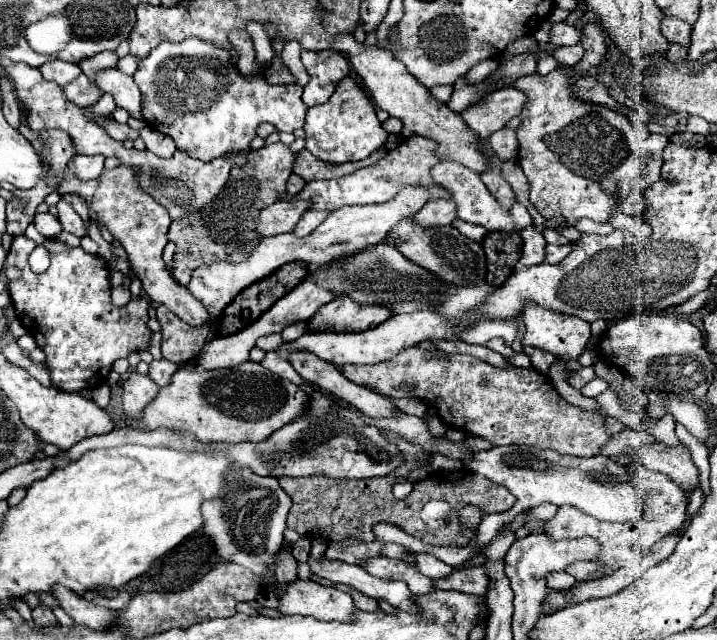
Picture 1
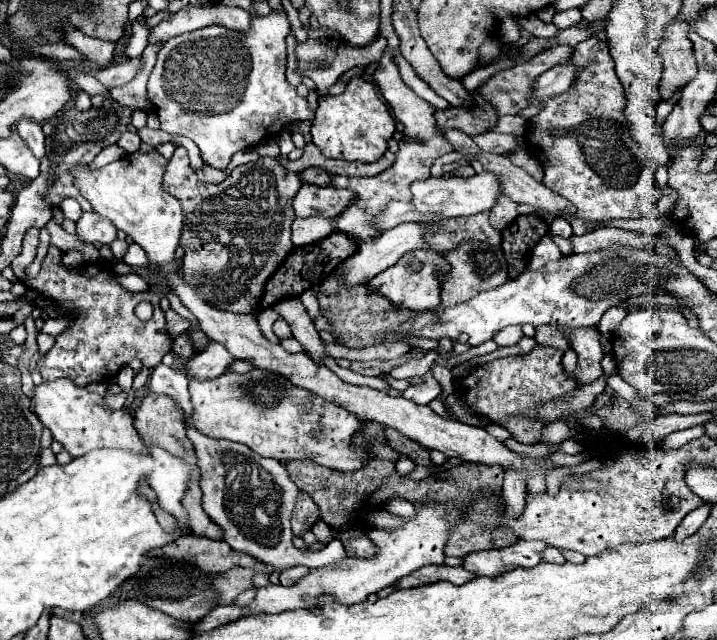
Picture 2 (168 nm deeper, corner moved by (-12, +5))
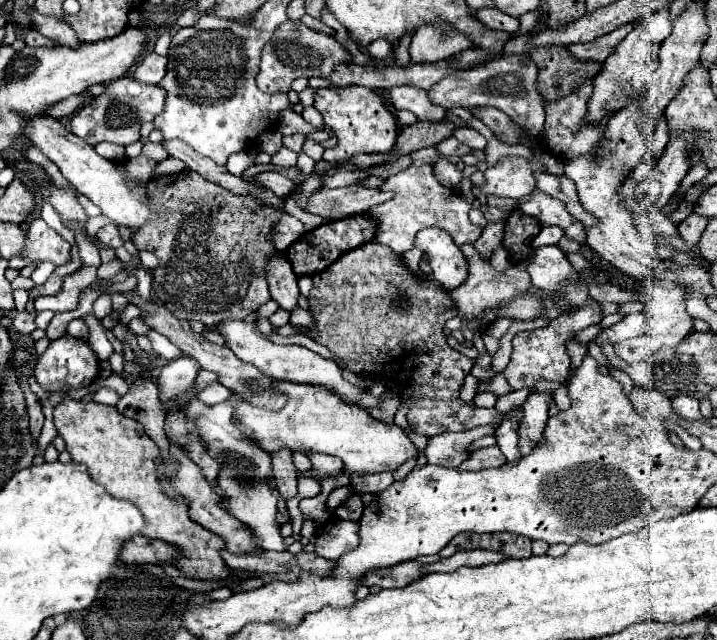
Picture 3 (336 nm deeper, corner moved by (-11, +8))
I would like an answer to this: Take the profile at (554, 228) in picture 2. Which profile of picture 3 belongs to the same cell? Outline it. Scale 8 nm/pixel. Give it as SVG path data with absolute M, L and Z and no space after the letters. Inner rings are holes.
M545 226L541 228L539 236L535 238L533 246L535 248L541 248L541 246L555 246L563 236L563 230L559 230L559 226Z

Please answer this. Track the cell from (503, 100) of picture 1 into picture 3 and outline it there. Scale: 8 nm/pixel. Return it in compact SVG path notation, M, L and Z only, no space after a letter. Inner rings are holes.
M635 22L627 24L627 26L621 26L605 36L599 36L591 42L585 42L585 44L571 44L569 50L575 58L579 60L599 60L603 62L609 54L613 54L613 50L619 46L619 42L635 28Z

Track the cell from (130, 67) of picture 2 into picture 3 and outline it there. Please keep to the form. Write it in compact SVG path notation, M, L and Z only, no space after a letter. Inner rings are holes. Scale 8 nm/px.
M151 52L133 68L133 78L145 84L159 84L165 76L165 70L167 70L167 58Z

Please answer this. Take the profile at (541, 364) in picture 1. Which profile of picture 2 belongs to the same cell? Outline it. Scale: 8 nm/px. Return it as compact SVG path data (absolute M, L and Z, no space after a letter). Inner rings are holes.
M541 325L537 327L535 340L544 346L552 345L554 349L560 349L560 351L566 351L569 347L568 338L556 326Z

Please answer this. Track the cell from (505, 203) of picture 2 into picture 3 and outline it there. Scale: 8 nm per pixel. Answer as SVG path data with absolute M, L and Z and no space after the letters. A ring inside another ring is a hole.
M491 222L491 224L487 224L487 228L481 234L481 238L473 244L479 250L479 256L483 260L489 260L491 254L501 246L501 240L503 240L503 224L505 222Z

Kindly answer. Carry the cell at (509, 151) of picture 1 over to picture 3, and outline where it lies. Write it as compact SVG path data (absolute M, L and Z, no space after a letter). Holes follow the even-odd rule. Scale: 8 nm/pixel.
M467 126L455 128L455 130L453 130L453 136L455 136L459 142L467 144L471 150L483 150L485 144L487 144L487 140L485 140L477 130L467 128Z

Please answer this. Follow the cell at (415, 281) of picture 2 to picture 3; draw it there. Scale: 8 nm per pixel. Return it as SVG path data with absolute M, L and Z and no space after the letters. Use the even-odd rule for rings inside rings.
M437 228L421 230L415 238L413 248L403 254L403 262L411 272L419 274L421 278L441 282L441 286L445 290L455 290L459 284L463 284L467 280L467 274L469 274L469 270L467 270L469 264L461 252L461 248L453 242L453 238L445 230L437 230Z

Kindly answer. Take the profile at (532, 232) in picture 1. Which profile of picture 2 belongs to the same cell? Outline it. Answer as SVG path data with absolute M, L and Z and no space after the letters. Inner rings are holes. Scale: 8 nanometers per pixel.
M546 235L540 239L540 243L534 247L532 251L532 259L530 259L530 269L540 269L544 263L560 259L562 253L558 249L558 245Z

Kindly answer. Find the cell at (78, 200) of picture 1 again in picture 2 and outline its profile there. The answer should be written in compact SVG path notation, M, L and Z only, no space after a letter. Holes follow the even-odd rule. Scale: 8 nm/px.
M110 145L110 147L106 147L88 167L90 169L102 169L104 165L108 165L108 163L112 163L112 161L118 161L118 159L122 159L126 153L124 153L124 149L120 149L118 145Z

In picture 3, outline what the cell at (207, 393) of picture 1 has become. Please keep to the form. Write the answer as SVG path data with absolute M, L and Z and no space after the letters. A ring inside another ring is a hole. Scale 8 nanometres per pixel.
M277 382L275 388L289 394L289 402L281 412L259 410L237 394L233 394L231 398L231 402L235 404L235 422L239 426L251 428L259 440L259 446L267 452L289 446L293 452L331 454L343 460L349 474L393 472L403 462L419 458L419 448L411 442L401 426L375 420L367 410L343 402L333 392L327 392L321 386Z

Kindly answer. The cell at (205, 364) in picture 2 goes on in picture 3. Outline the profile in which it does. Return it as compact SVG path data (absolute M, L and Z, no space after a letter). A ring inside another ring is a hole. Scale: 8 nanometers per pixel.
M181 356L173 362L167 362L161 368L161 374L157 378L159 402L165 404L169 400L175 400L177 396L187 394L195 382L195 376L199 370L201 370L199 364L187 356Z

